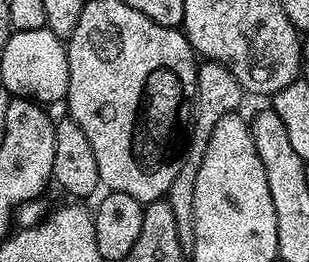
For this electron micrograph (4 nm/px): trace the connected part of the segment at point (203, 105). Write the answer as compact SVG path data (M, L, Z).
M204 62L196 70L196 102L188 142L180 162L178 175L170 182L167 202L170 210L174 210L174 222L178 226L178 238L185 246L194 242L194 184L198 182L198 166L202 166L202 158L206 154L206 146L210 144L210 134L214 126L224 116L231 116L237 111L240 99L246 93L240 87L238 78L230 74L230 70L221 64Z

